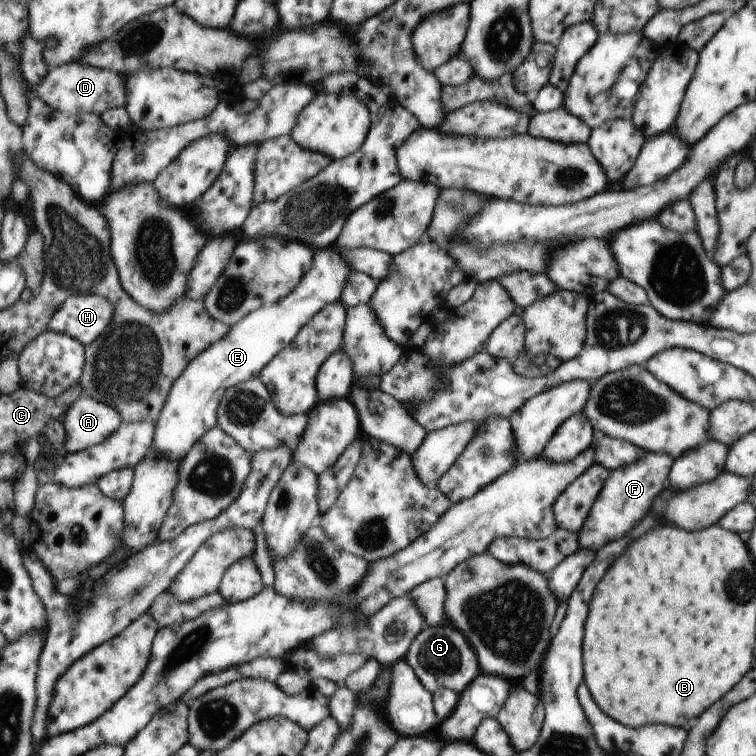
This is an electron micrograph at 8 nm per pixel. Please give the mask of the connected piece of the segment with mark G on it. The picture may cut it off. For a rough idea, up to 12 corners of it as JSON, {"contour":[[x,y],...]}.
{"contour":[[447,622],[423,628],[405,662],[431,693],[459,695],[477,654]]}

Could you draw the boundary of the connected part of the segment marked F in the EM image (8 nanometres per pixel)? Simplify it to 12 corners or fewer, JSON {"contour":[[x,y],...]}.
{"contour":[[665,452],[608,470],[578,548],[625,536],[665,488]]}

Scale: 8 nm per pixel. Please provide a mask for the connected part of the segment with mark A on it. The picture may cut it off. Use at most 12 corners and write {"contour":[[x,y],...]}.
{"contour":[[83,393],[62,424],[67,452],[102,444],[124,423]]}

